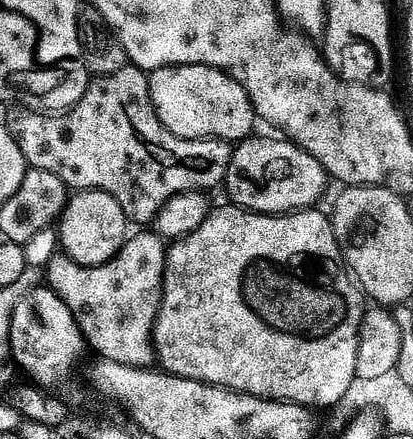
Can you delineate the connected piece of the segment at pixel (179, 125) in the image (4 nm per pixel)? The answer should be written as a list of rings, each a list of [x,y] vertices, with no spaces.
[[[165,66],[149,71],[150,99],[158,118],[181,138],[208,138],[231,144],[245,142],[255,133],[256,115],[248,92],[238,81],[211,66]]]

